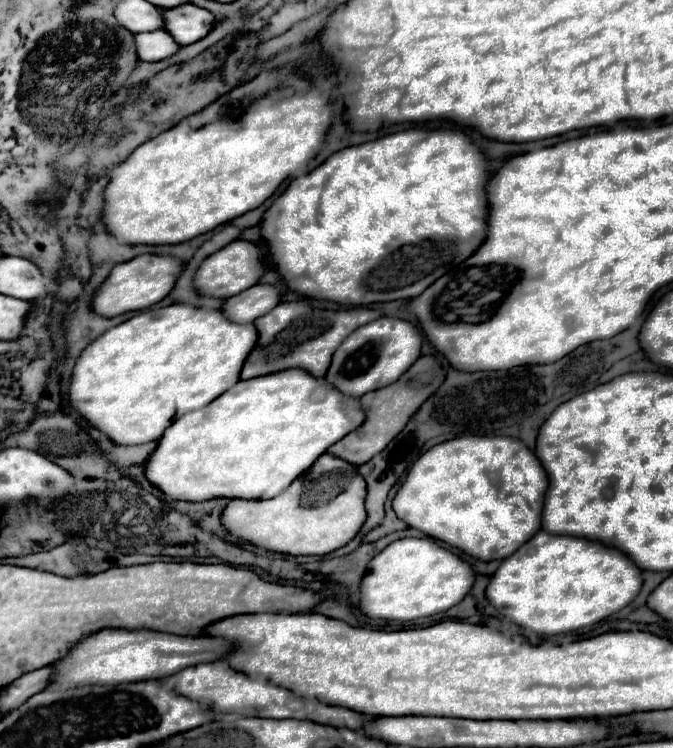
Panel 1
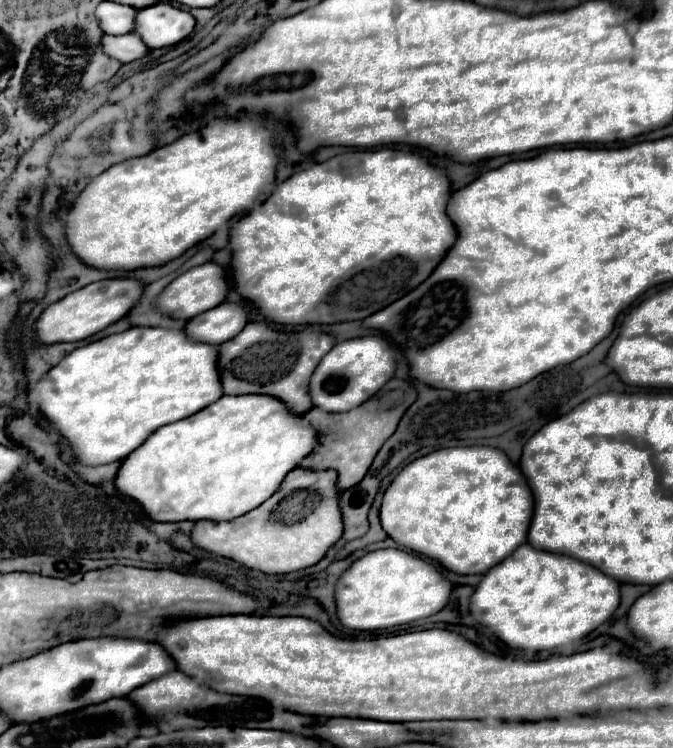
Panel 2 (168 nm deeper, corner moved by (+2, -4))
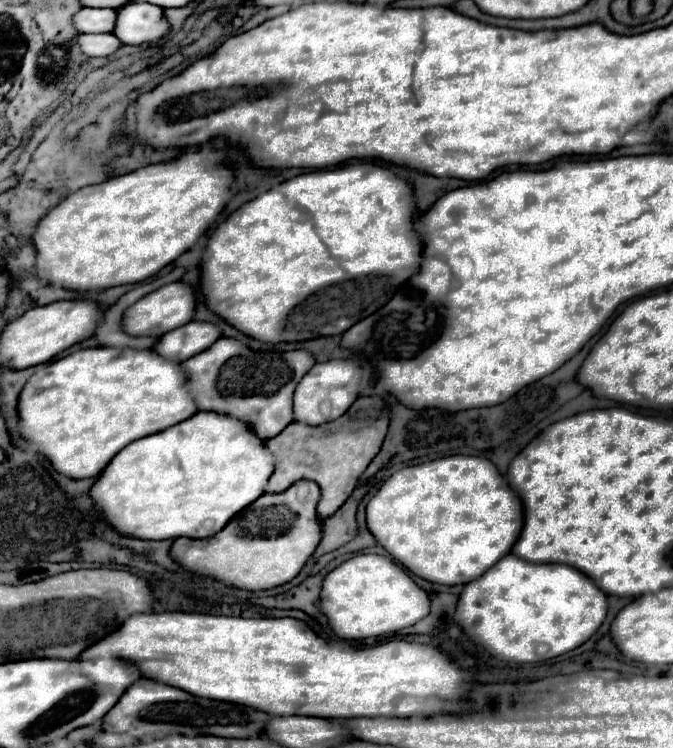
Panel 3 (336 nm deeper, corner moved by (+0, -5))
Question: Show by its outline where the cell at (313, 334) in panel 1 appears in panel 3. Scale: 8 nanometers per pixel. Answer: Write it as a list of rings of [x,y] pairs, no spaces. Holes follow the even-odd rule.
[[[218,339],[212,347],[180,363],[188,381],[186,387],[198,411],[214,411],[244,421],[260,439],[276,437],[292,423],[292,391],[310,371],[314,357],[308,351],[252,351],[236,339]]]

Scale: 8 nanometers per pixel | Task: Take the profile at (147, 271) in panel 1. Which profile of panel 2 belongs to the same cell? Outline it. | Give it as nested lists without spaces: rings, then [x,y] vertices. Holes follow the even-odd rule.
[[[108,278],[108,280],[92,282],[92,284],[84,286],[82,290],[68,294],[66,298],[48,306],[42,312],[42,316],[38,318],[38,322],[34,326],[38,342],[44,342],[44,344],[76,342],[76,340],[84,340],[88,336],[104,330],[106,326],[124,318],[138,304],[140,296],[144,294],[144,288],[146,288],[146,284],[142,284],[136,278]]]

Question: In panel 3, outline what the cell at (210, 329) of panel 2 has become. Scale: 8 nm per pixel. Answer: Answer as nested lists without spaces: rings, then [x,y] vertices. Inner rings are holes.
[[[190,321],[178,329],[164,333],[152,349],[164,359],[184,361],[196,355],[196,351],[204,351],[204,347],[210,347],[218,337],[220,331],[212,323]]]

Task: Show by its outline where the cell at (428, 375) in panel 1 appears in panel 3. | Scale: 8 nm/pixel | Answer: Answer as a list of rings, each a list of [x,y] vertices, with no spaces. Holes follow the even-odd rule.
[[[360,397],[348,413],[324,427],[308,427],[300,423],[290,423],[276,439],[266,441],[276,455],[276,471],[268,479],[264,493],[286,491],[292,483],[300,479],[310,479],[320,485],[318,519],[326,519],[338,511],[338,507],[350,497],[356,487],[358,477],[364,473],[368,463],[378,455],[382,441],[388,431],[388,407],[382,397]]]

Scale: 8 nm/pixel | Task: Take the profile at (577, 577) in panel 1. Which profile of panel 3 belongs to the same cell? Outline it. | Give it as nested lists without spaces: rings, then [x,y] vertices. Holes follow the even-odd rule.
[[[516,555],[502,557],[494,567],[490,567],[480,579],[464,585],[460,593],[454,621],[468,635],[470,641],[480,645],[488,655],[502,661],[534,663],[558,657],[566,651],[576,649],[586,643],[606,615],[606,595],[592,583],[592,579],[578,575],[576,569],[568,565],[538,565],[528,563]]]

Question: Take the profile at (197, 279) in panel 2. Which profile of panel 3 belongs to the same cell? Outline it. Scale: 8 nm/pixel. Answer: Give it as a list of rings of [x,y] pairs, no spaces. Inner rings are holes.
[[[170,283],[170,285],[164,285],[156,291],[152,291],[150,295],[146,295],[144,299],[140,299],[138,303],[134,303],[132,307],[128,307],[128,311],[124,311],[124,317],[122,317],[122,329],[128,333],[128,335],[154,335],[154,337],[160,337],[184,323],[188,323],[194,315],[194,291],[190,289],[190,285],[184,285],[184,283]]]

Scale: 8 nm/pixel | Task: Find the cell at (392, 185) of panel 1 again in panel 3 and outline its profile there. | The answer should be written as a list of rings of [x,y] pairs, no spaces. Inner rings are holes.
[[[352,163],[352,165],[334,167],[334,169],[318,169],[318,171],[298,175],[290,181],[284,181],[278,187],[266,191],[264,195],[260,195],[260,197],[244,203],[240,209],[236,209],[226,221],[222,221],[218,225],[218,229],[210,237],[210,241],[202,253],[202,261],[200,261],[200,271],[202,271],[200,289],[206,299],[206,307],[212,313],[216,313],[218,317],[222,317],[228,325],[236,327],[240,333],[244,333],[256,341],[270,343],[270,345],[290,343],[290,341],[308,341],[308,339],[328,337],[328,335],[342,335],[354,323],[358,323],[360,319],[364,319],[364,317],[372,315],[374,311],[378,311],[380,307],[384,307],[384,303],[388,303],[388,299],[394,295],[394,291],[408,277],[412,277],[418,271],[420,239],[416,239],[416,233],[412,231],[414,203],[416,203],[416,199],[406,181],[402,181],[400,177],[396,177],[390,171],[386,171],[378,165],[372,165],[372,163]]]

